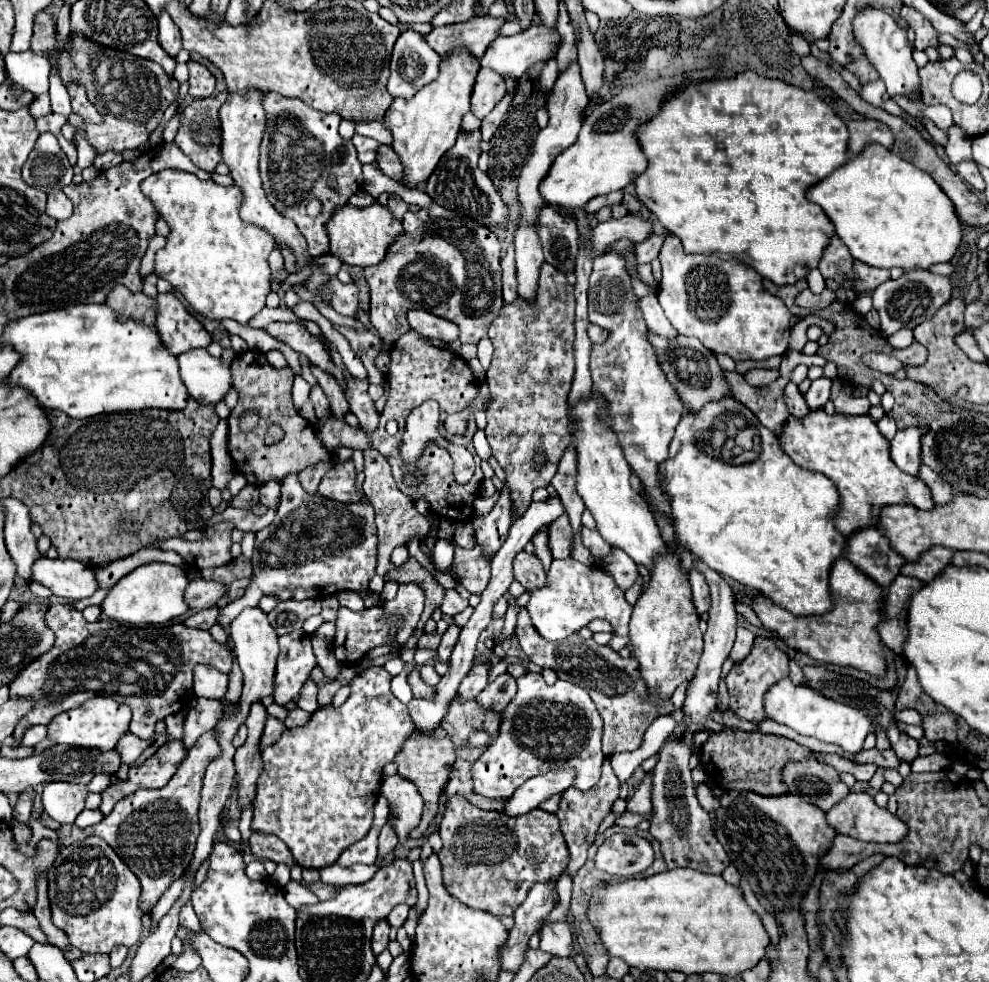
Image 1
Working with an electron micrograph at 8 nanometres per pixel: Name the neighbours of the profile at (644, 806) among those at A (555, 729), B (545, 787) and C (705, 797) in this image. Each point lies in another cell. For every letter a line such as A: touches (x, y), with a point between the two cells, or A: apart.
A: apart
B: apart
C: apart

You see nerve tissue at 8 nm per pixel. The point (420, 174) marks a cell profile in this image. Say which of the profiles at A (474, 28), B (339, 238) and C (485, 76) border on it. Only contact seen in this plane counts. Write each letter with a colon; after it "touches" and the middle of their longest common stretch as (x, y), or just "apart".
A: touches (464, 47)
B: apart
C: touches (473, 89)

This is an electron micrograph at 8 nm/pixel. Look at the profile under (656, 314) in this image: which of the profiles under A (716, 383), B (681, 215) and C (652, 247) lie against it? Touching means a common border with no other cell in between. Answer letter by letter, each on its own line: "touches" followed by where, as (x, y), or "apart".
A: touches (661, 335)
B: apart
C: apart

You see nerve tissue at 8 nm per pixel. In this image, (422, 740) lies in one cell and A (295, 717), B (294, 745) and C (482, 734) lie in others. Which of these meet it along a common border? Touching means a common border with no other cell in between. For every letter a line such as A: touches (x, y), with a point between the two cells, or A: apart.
A: apart
B: touches (403, 745)
C: touches (454, 751)

